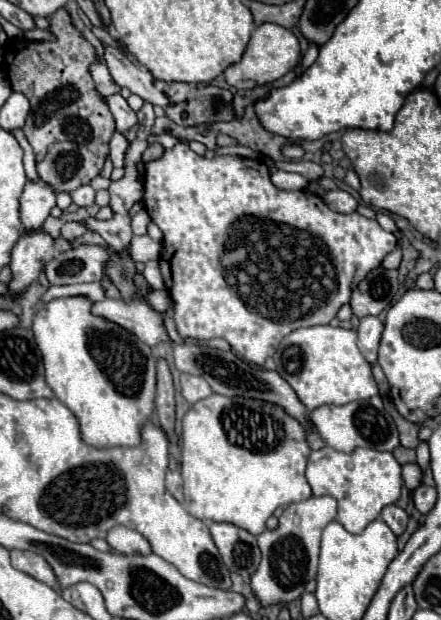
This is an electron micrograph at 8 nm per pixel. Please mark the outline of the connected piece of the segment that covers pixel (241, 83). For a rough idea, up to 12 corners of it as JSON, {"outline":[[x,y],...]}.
{"outline":[[259,25],[223,79],[237,89],[273,83],[299,63],[299,41]]}

